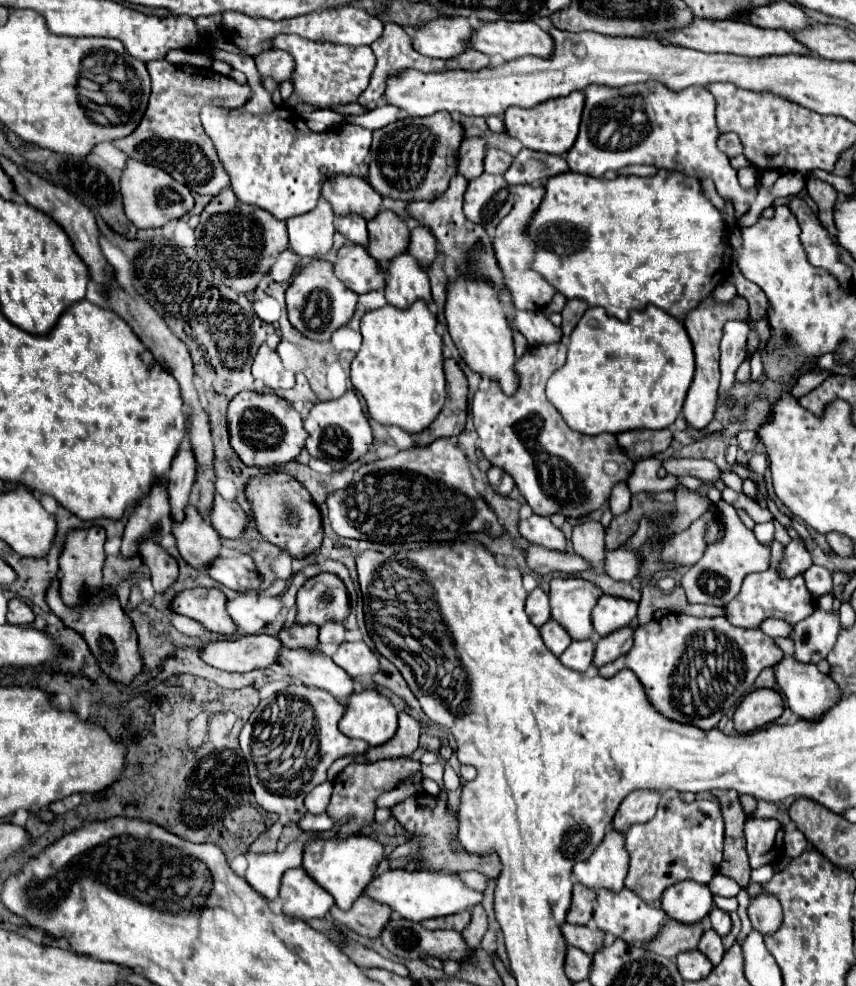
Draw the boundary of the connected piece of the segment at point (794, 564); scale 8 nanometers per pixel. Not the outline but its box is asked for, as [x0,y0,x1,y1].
[780,540,812,576]

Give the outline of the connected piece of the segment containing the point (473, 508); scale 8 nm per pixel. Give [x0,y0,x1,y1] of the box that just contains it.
[326,438,504,546]

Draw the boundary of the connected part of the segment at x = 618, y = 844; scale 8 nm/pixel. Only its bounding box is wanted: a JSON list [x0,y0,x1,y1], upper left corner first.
[572,830,628,892]

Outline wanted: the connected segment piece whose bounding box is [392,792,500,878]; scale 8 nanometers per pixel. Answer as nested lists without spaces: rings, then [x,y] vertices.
[[[426,792],[418,794],[416,798],[408,798],[400,804],[396,804],[392,808],[394,818],[414,836],[422,838],[422,860],[428,868],[432,870],[450,870],[450,872],[464,872],[464,870],[478,870],[490,878],[496,878],[500,874],[500,862],[496,860],[496,856],[488,854],[488,856],[476,856],[476,854],[462,854],[456,852],[450,846],[450,836],[456,832],[458,822],[456,818],[448,812],[446,804],[438,798],[438,796],[430,796]]]

